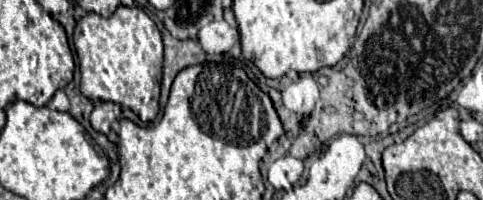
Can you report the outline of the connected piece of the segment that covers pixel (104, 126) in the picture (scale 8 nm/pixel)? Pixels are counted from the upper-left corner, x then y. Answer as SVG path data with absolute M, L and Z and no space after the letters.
M98 102L90 114L90 124L96 132L108 134L112 128L112 122L120 118L120 106L114 102Z

